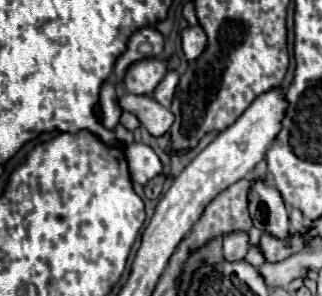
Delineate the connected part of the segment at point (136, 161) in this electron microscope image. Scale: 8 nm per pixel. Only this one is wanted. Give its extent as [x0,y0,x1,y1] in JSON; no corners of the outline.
[126,143,162,185]

